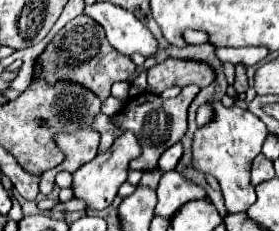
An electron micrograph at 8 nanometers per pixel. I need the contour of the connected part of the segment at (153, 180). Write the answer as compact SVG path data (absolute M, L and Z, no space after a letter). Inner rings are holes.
M158 167L150 171L144 171L139 185L156 190L162 174L163 172Z

